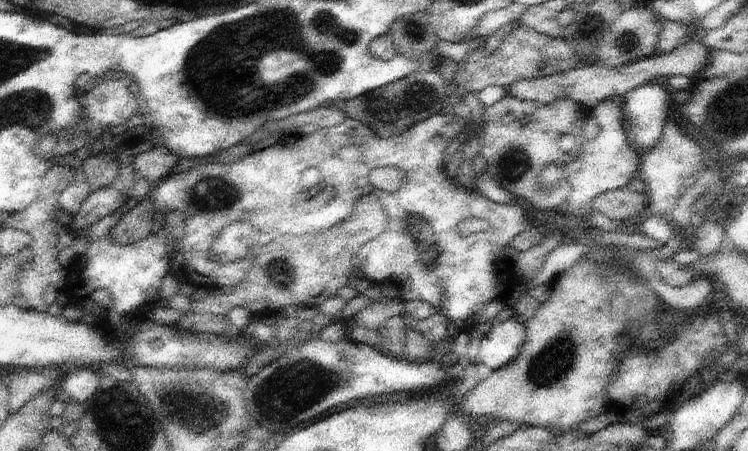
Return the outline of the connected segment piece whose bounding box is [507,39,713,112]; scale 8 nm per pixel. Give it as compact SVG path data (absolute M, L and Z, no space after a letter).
M686 40L683 46L670 53L661 53L622 67L606 67L596 62L586 67L574 68L566 73L559 73L536 79L521 79L507 86L508 95L519 100L539 101L545 104L562 99L571 99L594 111L604 100L620 96L625 98L628 92L652 81L667 80L675 75L696 77L707 65L713 50L708 49L698 40Z

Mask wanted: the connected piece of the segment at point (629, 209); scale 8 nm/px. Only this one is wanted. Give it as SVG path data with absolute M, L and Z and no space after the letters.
M627 187L605 191L593 201L592 211L624 221L640 215L645 210L647 198L646 193L632 192Z

